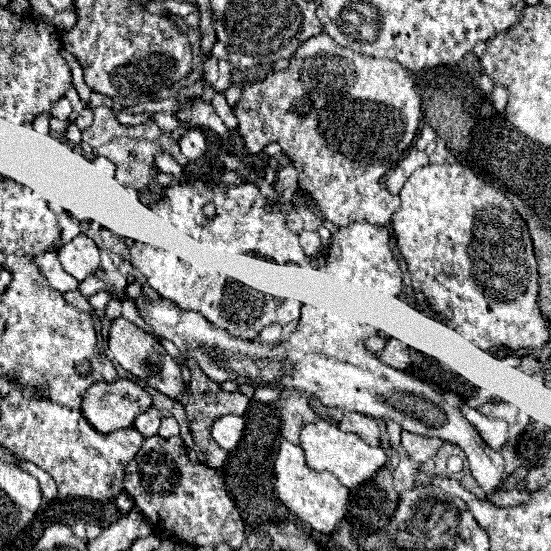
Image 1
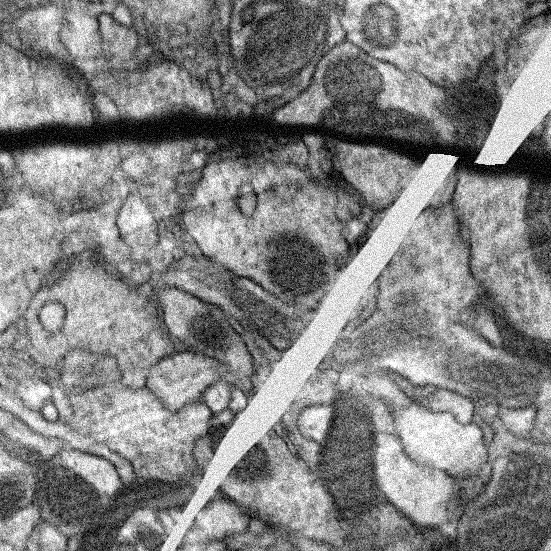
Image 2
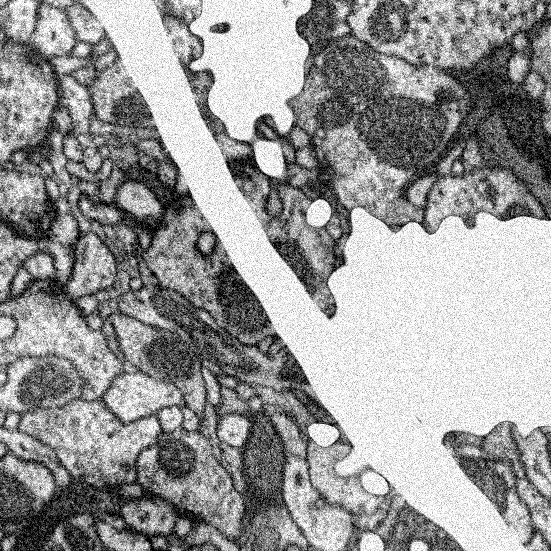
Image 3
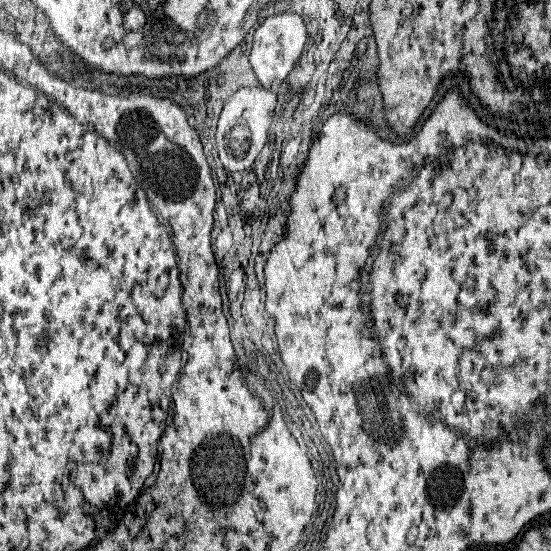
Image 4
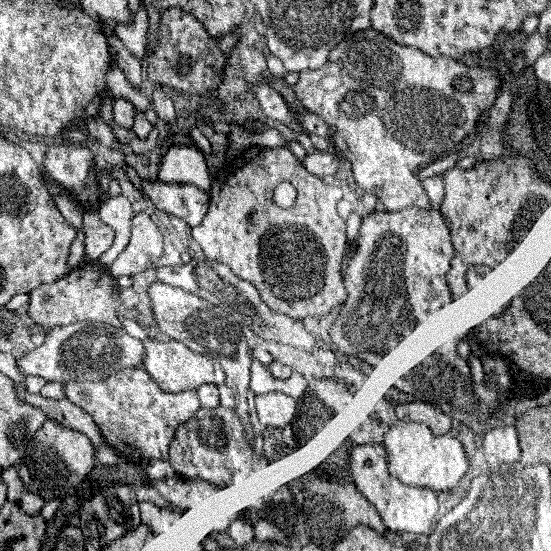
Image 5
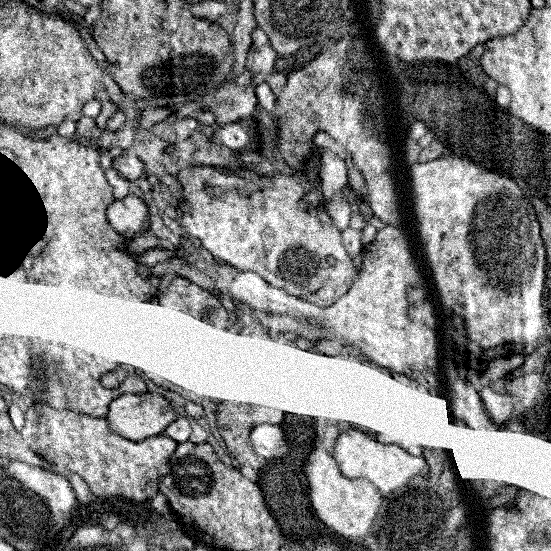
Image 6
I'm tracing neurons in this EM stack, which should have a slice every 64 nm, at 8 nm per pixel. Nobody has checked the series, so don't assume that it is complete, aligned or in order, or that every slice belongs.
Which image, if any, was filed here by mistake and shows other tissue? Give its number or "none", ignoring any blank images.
4

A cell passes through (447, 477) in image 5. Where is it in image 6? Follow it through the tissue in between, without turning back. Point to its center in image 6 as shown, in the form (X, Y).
(389, 467)

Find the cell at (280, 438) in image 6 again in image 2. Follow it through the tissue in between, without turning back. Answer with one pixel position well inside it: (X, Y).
(313, 424)

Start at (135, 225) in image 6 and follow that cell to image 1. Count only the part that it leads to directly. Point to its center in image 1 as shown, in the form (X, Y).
(79, 258)

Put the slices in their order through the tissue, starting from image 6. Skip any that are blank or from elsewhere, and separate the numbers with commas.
6, 1, 2, 3, 5

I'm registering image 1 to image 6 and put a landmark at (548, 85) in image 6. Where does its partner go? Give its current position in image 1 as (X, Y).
(544, 87)

